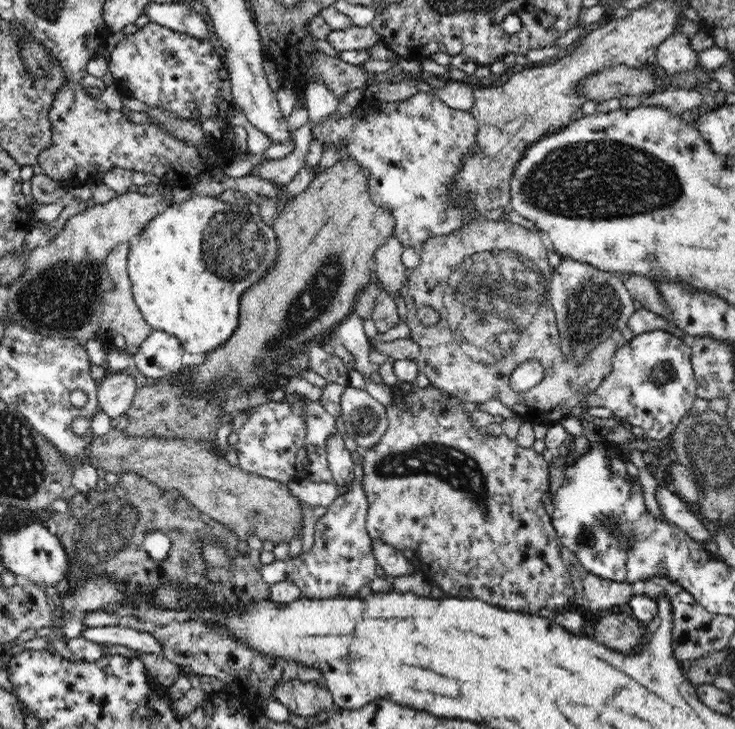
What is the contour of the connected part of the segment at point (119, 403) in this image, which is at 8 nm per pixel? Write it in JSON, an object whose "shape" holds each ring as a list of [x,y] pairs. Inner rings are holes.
{"shape":[[[115,372],[108,374],[98,384],[96,398],[100,409],[112,418],[120,418],[127,414],[138,390],[136,374]]]}

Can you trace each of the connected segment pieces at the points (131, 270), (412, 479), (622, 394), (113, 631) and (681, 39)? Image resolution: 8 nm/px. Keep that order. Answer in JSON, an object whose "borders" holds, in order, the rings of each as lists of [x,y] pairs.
{"borders":[[[[192,196],[180,204],[171,203],[160,211],[131,243],[128,254],[128,276],[132,281],[134,301],[145,322],[153,330],[162,330],[180,339],[185,352],[208,354],[228,342],[238,330],[240,296],[274,266],[278,241],[273,227],[260,219],[252,203],[242,205],[224,202],[216,196]]],[[[429,385],[412,390],[412,392],[407,392],[404,386],[398,386],[392,388],[391,392],[393,393],[393,402],[390,406],[385,407],[388,429],[372,448],[366,449],[362,460],[364,471],[362,487],[364,487],[366,499],[368,499],[366,523],[370,537],[400,551],[404,551],[406,548],[414,551],[416,558],[430,567],[428,577],[434,586],[440,588],[440,591],[449,597],[476,599],[507,611],[518,611],[531,615],[536,614],[540,608],[556,612],[556,609],[562,608],[562,606],[573,604],[576,588],[574,577],[562,559],[561,544],[553,528],[551,517],[542,503],[544,493],[550,486],[549,462],[532,447],[522,448],[504,433],[494,436],[485,430],[476,428],[471,423],[469,413],[462,408],[460,401],[453,395],[443,395],[443,392],[440,392],[435,386]]],[[[657,329],[634,336],[630,342],[618,348],[614,354],[612,372],[600,386],[583,399],[587,408],[604,406],[612,410],[617,420],[624,418],[632,426],[641,426],[650,438],[666,439],[680,422],[680,419],[694,406],[697,398],[697,382],[691,363],[691,344],[666,330]]],[[[124,626],[85,628],[80,632],[80,636],[98,644],[120,644],[120,646],[127,646],[146,654],[160,654],[163,652],[162,643],[156,637],[150,633]]],[[[674,32],[656,50],[656,63],[667,74],[682,74],[699,67],[699,53],[692,48],[686,35]]]]}

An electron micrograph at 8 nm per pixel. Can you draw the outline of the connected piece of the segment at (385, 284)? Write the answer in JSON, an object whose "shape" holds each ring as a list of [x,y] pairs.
{"shape":[[[394,234],[388,237],[375,252],[376,270],[373,277],[379,287],[388,291],[390,295],[398,293],[406,282],[405,266],[402,263],[404,249],[402,241]]]}

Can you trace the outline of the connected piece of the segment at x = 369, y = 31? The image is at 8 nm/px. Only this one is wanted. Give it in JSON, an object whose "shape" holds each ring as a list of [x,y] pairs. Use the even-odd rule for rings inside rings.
{"shape":[[[352,25],[346,30],[332,31],[326,39],[336,51],[365,50],[380,43],[380,35],[368,25]]]}

